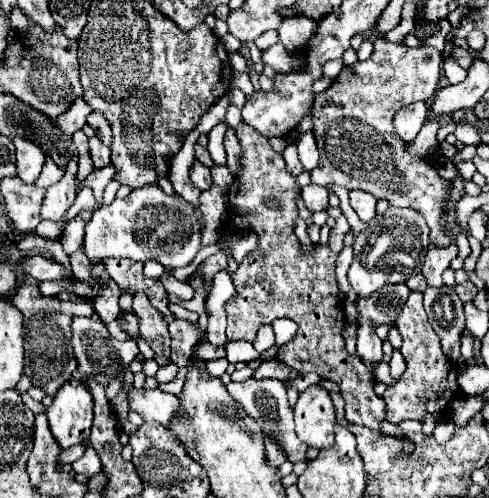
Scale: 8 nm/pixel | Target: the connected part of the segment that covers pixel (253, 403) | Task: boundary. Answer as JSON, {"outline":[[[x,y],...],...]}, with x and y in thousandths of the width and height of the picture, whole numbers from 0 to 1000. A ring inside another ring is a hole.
{"outline":[[[507,759],[499,767],[470,767],[466,771],[466,787],[503,823],[503,831],[532,851],[532,859],[540,867],[540,880],[560,884],[585,908],[585,920],[597,932],[630,928],[630,920],[626,920],[630,896],[605,876],[597,815],[589,811],[589,791],[585,791],[581,767],[573,767],[573,763],[524,763],[524,759]]]}

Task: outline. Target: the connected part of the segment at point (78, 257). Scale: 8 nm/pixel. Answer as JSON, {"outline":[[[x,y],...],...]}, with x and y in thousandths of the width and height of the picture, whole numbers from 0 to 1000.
{"outline":[[[172,494],[143,514],[143,530],[155,562],[184,562],[184,522],[172,514]]]}

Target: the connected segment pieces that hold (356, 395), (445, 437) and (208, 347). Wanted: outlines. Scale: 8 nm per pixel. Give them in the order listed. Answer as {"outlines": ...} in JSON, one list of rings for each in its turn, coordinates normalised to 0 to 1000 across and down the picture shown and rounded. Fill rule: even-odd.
{"outlines":[[[[491,249],[483,257],[483,269],[499,293],[495,341],[487,345],[466,386],[466,434],[458,458],[466,466],[519,466],[528,474],[524,502],[536,506],[540,518],[507,510],[479,546],[483,594],[462,606],[462,679],[495,683],[499,675],[503,683],[519,683],[511,659],[524,663],[532,651],[552,651],[564,639],[589,635],[593,643],[609,647],[609,667],[593,687],[569,699],[569,723],[618,751],[646,747],[658,759],[695,771],[695,787],[708,803],[708,843],[761,863],[777,863],[777,851],[789,843],[785,803],[765,791],[765,771],[753,739],[736,715],[712,711],[699,679],[708,635],[699,602],[691,594],[687,518],[703,498],[703,474],[716,462],[712,442],[708,434],[695,434],[679,458],[675,482],[663,494],[650,494],[638,510],[618,514],[597,458],[597,448],[611,432],[605,390],[613,373],[585,345],[577,309],[560,305],[552,285],[540,281],[532,265],[507,257],[507,249]],[[548,394],[564,394],[573,402],[573,422],[548,422],[540,414],[540,398]]],[[[908,843],[908,851],[904,855],[892,855],[888,859],[888,884],[896,888],[896,892],[912,892],[924,876],[928,876],[928,851],[912,851],[912,847],[920,847],[920,843]]],[[[417,687],[393,709],[393,715],[405,715],[405,719],[413,719],[413,723],[436,723],[446,719],[462,717],[462,701],[454,695],[438,695],[427,687]]]]}

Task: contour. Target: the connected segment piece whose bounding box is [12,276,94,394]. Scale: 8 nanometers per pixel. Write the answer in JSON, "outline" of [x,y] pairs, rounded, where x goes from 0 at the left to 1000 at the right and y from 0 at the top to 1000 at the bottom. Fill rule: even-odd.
{"outline":[[[49,554],[49,562],[45,562],[45,570],[41,570],[41,578],[33,582],[33,590],[25,594],[25,610],[33,614],[33,618],[41,618],[41,627],[49,631],[49,699],[53,699],[53,735],[49,735],[49,751],[53,755],[61,755],[65,759],[65,767],[70,767],[70,775],[78,775],[78,779],[86,779],[86,783],[94,783],[94,791],[110,791],[127,771],[135,771],[151,751],[147,747],[155,747],[155,719],[151,719],[151,707],[147,707],[147,695],[143,695],[143,635],[147,631],[160,631],[160,635],[188,635],[192,631],[192,618],[184,614],[184,610],[155,610],[155,606],[127,606],[119,594],[86,594],[82,590],[82,578],[78,578],[78,570],[82,566],[74,566],[74,562],[65,562],[65,554]]]}

